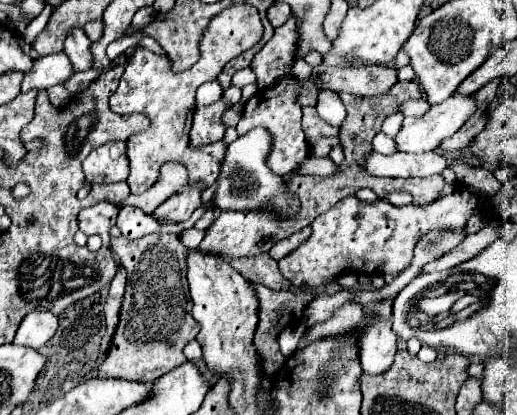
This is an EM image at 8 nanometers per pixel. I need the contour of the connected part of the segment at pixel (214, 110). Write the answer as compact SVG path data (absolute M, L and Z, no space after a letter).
M222 99L208 106L196 107L189 133L192 148L222 140L226 128L222 126L220 118L222 118L222 112L226 108L228 108L228 105Z

